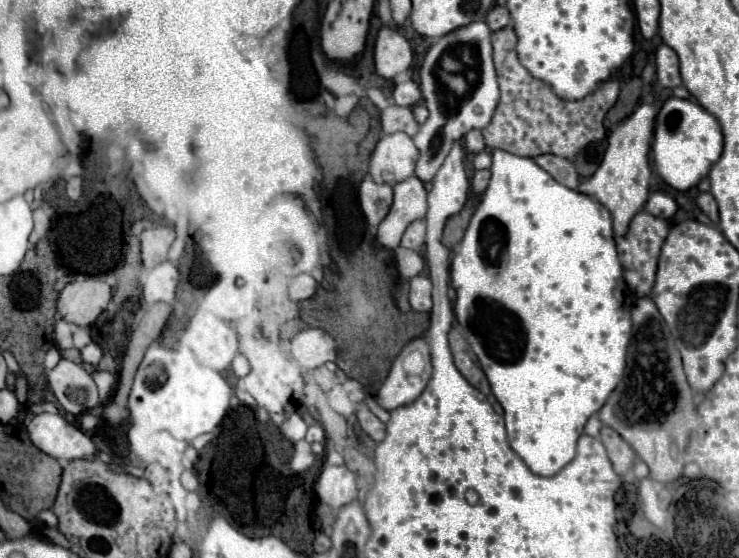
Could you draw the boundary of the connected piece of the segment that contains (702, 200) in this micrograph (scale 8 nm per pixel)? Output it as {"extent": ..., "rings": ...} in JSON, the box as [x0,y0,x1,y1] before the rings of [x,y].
{"extent":[698,193,718,223],"rings":[[[700,193],[698,195],[698,207],[702,209],[704,215],[710,217],[712,223],[718,223],[718,205],[716,205],[716,199],[712,197],[712,193]]]}

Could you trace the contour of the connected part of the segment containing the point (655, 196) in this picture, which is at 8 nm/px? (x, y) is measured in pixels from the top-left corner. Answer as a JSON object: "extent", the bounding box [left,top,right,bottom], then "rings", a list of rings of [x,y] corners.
{"extent":[644,191,676,219],"rings":[[[656,191],[650,194],[644,209],[654,217],[670,219],[676,213],[676,201],[669,194],[663,191]]]}

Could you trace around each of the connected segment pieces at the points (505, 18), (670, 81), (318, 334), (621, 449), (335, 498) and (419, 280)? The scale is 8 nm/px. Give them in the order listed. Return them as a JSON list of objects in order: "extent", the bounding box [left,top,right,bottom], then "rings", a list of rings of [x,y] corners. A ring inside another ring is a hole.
[{"extent":[486,5,510,31],"rings":[[[498,5],[492,7],[490,13],[488,13],[488,17],[486,17],[486,23],[488,23],[488,27],[490,27],[492,31],[498,31],[498,29],[506,27],[506,25],[510,23],[508,9],[506,9],[506,7],[498,7]]]},{"extent":[656,45,680,87],"rings":[[[660,45],[656,51],[656,71],[658,71],[658,83],[662,87],[680,87],[680,67],[678,67],[678,55],[668,45]]]},{"extent":[292,329,336,369],"rings":[[[304,329],[292,339],[292,355],[304,369],[336,361],[336,343],[324,329]]]},{"extent":[600,427,636,475],"rings":[[[602,427],[600,429],[600,439],[602,439],[602,443],[608,451],[608,457],[614,465],[614,471],[618,475],[626,475],[626,471],[632,467],[632,461],[636,457],[632,447],[612,427]]]},{"extent":[316,465,356,509],"rings":[[[324,465],[322,473],[316,481],[316,495],[322,503],[326,503],[332,509],[340,509],[356,499],[356,475],[340,465]]]},{"extent":[410,275,432,311],"rings":[[[426,275],[410,279],[410,305],[414,311],[432,309],[432,281]]]}]

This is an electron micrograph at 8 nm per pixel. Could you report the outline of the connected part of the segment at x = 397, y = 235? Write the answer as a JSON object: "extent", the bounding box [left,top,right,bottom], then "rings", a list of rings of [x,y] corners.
{"extent":[378,177,426,249],"rings":[[[408,177],[406,181],[394,185],[394,203],[390,213],[378,227],[378,243],[388,249],[400,245],[404,229],[426,215],[426,187],[418,177]]]}

